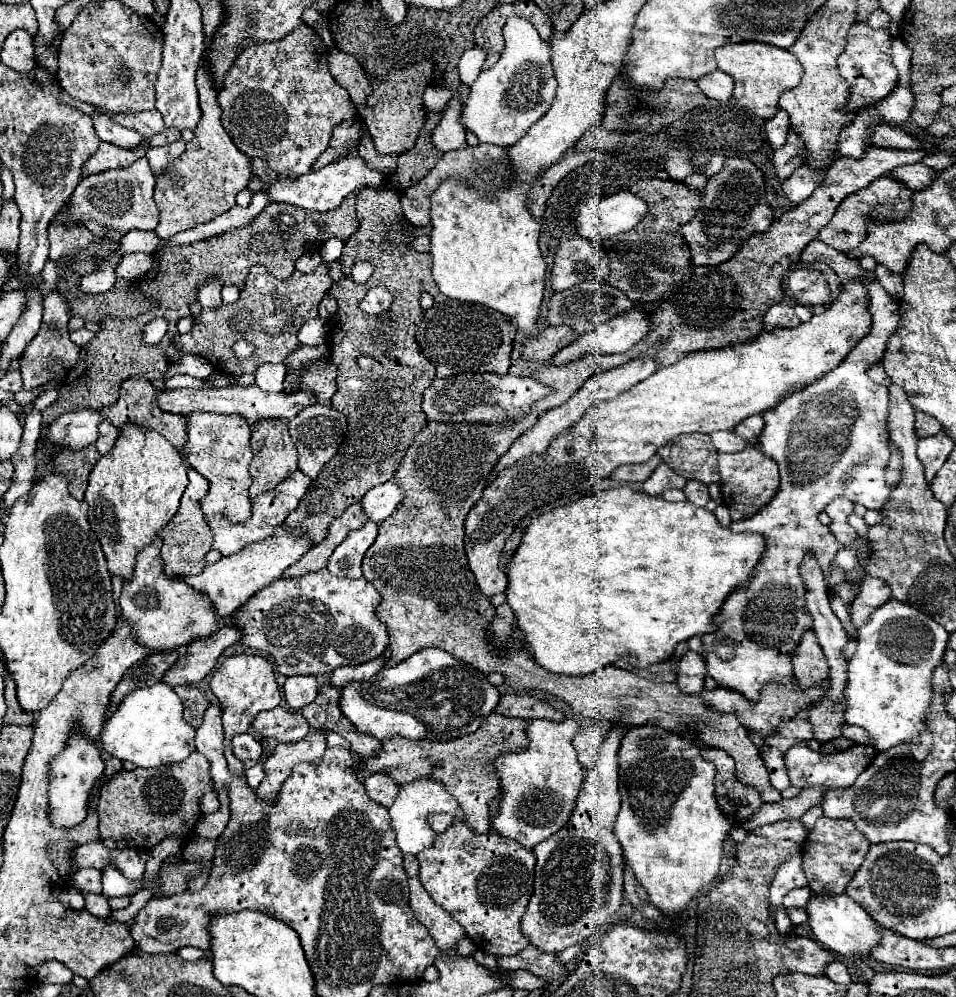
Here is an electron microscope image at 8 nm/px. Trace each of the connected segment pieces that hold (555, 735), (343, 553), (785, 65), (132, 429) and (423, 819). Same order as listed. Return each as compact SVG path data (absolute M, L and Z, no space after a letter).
M533 719L529 725L529 749L525 753L503 753L495 759L495 769L501 777L501 809L499 815L491 819L491 825L495 831L503 837L509 837L517 841L525 849L533 849L537 843L551 837L555 831L559 831L571 817L575 799L579 795L579 787L583 783L585 771L577 757L577 751L571 745L571 739L579 731L579 725L571 719L565 719L561 723L551 719Z
M367 521L365 527L351 531L347 539L329 557L327 569L337 577L361 579L361 561L379 533L379 521Z
M743 41L743 43L729 43L723 47L717 47L715 59L717 59L717 67L735 79L733 97L743 107L749 107L755 115L763 119L773 117L773 113L777 113L779 95L785 89L797 87L803 75L803 65L791 51L769 45L769 43L759 43L759 41Z
M125 425L121 429L121 437L117 439L113 451L97 461L85 493L85 501L89 505L91 529L101 541L109 573L113 577L121 577L123 581L129 581L133 577L139 551L151 545L159 537L161 529L175 517L185 487L187 487L187 463L169 441L165 441L155 431L143 431L141 427L135 425Z
M421 777L421 779L405 783L399 789L399 795L397 795L395 803L389 807L391 825L393 825L395 833L397 833L397 845L399 845L399 849L403 853L417 855L419 851L423 851L423 849L433 845L435 833L427 825L427 813L451 813L453 817L459 817L459 805L447 793L447 787L441 781L433 779L433 777Z

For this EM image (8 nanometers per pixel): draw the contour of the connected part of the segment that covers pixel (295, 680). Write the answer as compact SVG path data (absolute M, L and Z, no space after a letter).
M313 675L289 677L283 685L283 693L291 709L301 709L309 705L317 697L317 689L319 689L319 681Z

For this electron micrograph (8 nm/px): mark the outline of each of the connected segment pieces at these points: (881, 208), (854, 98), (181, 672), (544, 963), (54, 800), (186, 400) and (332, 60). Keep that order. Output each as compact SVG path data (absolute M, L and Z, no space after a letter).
M891 175L881 177L877 181L873 181L873 185L869 185L867 189L861 189L849 197L845 197L841 201L841 205L837 207L833 219L819 231L819 239L823 243L827 243L829 247L837 249L837 251L851 251L855 249L865 237L867 237L867 225L869 223L889 223L889 221L897 221L897 217L907 217L907 213L913 207L913 189L909 189L907 185L903 185L901 181L893 179Z
M865 23L851 25L847 33L847 47L839 55L839 71L845 77L845 81L851 85L847 99L849 109L861 109L869 103L883 99L893 91L893 87L897 85L897 71L891 65L889 49L891 49L891 33L887 29L875 31Z
M223 625L213 635L197 639L187 645L187 653L177 659L177 663L163 677L169 685L189 685L201 681L217 663L219 655L233 643L241 639L241 629L233 625Z
M533 945L529 949L523 949L521 953L513 955L513 957L501 957L497 959L499 967L505 971L517 971L517 969L525 969L545 981L555 981L563 975L565 969L565 961L559 959L559 953L545 953L541 949L535 949Z
M73 733L67 741L67 747L53 759L51 767L51 789L49 789L49 809L53 825L71 827L77 825L87 815L87 799L91 797L91 787L101 783L103 761L99 757L99 749L93 741L87 741L81 733Z
M257 385L249 387L221 387L221 389L171 389L161 393L161 409L171 411L171 413L197 413L197 411L207 411L207 413L223 413L223 415L241 415L249 425L255 425L265 419L293 419L307 403L315 403L315 397L307 391L297 391L297 393L265 393Z
M333 47L329 51L329 73L337 79L337 83L349 91L349 97L357 109L365 107L365 97L371 95L371 85L361 69L357 57L343 53L341 49Z

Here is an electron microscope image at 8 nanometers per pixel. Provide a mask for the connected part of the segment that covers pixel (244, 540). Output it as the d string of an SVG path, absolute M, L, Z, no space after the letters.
M297 471L297 473L293 473L293 477L287 477L285 481L281 481L281 485L277 485L277 489L271 489L269 493L263 493L261 497L251 499L253 515L251 515L251 519L245 521L245 523L233 525L233 523L225 521L225 517L221 517L221 515L217 515L217 517L207 517L207 523L209 523L209 527L213 529L213 535L215 535L215 537L213 537L213 549L217 549L217 551L221 551L225 557L229 557L229 555L239 553L241 549L245 549L245 547L251 545L251 543L259 543L259 541L271 537L273 531L275 531L275 527L281 525L281 523L285 521L285 517L287 517L291 511L297 509L297 505L299 505L301 497L305 495L309 483L311 483L311 479L305 477L305 473Z

